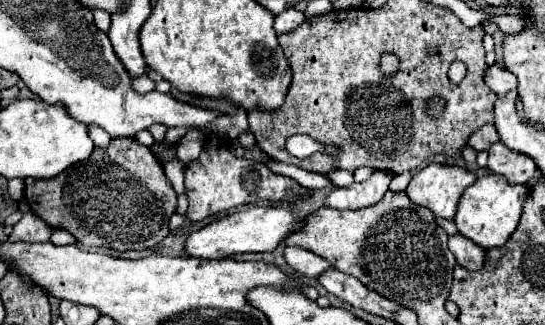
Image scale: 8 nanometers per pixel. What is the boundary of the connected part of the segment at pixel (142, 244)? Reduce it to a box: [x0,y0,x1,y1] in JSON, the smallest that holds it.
[24,137,176,251]

